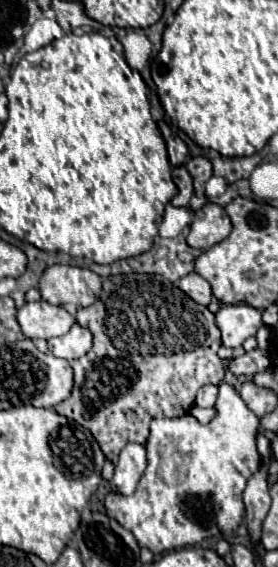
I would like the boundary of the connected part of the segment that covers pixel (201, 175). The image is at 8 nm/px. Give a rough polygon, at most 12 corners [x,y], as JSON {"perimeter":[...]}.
{"perimeter":[[207,158],[185,164],[195,182],[195,196],[203,198],[205,182],[213,176]]}

